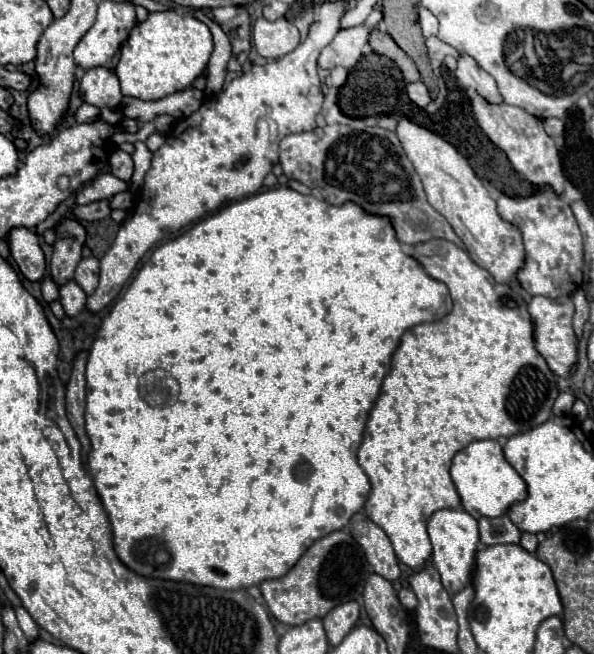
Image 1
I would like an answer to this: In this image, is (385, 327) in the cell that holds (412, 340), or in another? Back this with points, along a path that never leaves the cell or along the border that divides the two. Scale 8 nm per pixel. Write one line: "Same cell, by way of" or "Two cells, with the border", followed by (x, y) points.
Two cells, with the border (382, 386), (385, 376), (391, 371), (392, 357), (401, 343), (403, 334), (413, 328), (413, 326), (442, 320), (447, 314), (451, 313), (453, 304)

